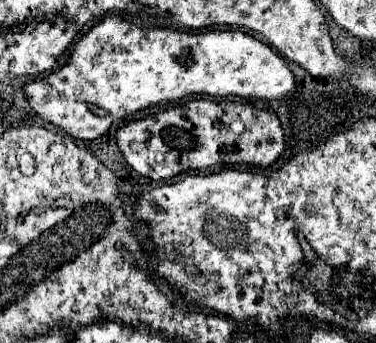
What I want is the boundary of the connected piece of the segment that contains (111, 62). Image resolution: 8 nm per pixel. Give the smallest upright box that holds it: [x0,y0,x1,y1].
[24,16,294,140]

